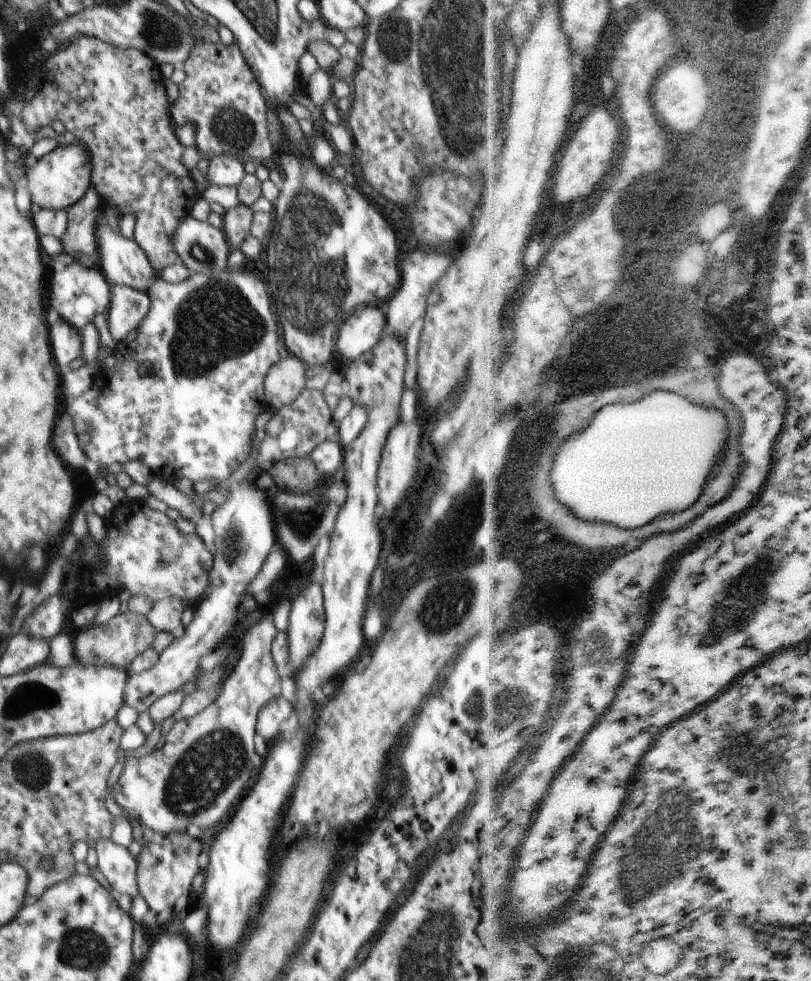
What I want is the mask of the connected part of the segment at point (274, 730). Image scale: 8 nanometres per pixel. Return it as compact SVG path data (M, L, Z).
M276 698L276 700L270 700L266 706L262 706L262 710L258 712L256 733L262 736L268 746L274 744L274 740L281 735L280 724L292 714L290 708L292 706L288 700Z

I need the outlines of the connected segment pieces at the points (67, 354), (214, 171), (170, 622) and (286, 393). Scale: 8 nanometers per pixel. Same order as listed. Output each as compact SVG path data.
M53 317L49 332L54 360L65 371L77 358L83 356L81 333L76 328L72 328L68 322L57 317Z
M221 154L209 158L210 166L208 166L207 175L212 185L237 187L246 176L244 163L240 162L235 155Z
M165 598L154 601L152 608L147 612L146 616L157 632L174 632L176 628L182 626L184 609L182 600Z
M288 354L284 358L281 358L278 364L274 364L274 366L268 370L268 374L266 374L266 378L264 379L264 388L264 399L269 409L277 411L283 406L292 404L306 388L306 366L304 362L292 354Z

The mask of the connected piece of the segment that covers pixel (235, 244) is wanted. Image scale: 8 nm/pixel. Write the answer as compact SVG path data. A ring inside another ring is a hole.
M242 203L236 208L230 208L230 210L225 211L223 233L230 249L241 249L242 242L246 241L246 238L251 234L254 211Z

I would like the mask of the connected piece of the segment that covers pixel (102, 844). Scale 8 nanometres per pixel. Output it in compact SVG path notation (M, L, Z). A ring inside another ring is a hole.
M101 838L96 843L98 868L117 896L140 896L136 882L137 860L127 848L116 846L112 839Z

